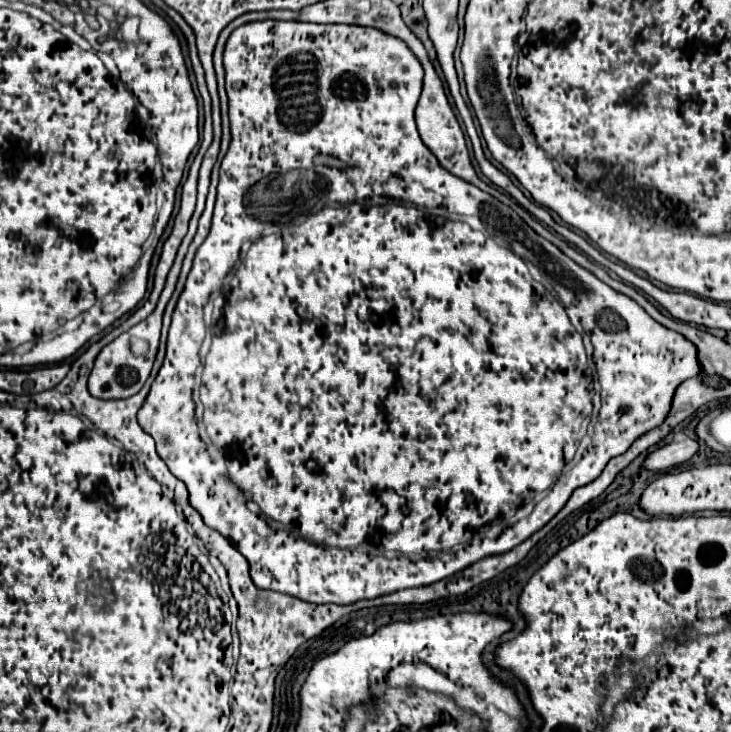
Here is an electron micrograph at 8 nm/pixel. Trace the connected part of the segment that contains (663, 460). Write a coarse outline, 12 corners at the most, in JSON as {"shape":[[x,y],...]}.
{"shape":[[684,439],[656,449],[644,467],[662,471],[690,461],[696,439]]}

